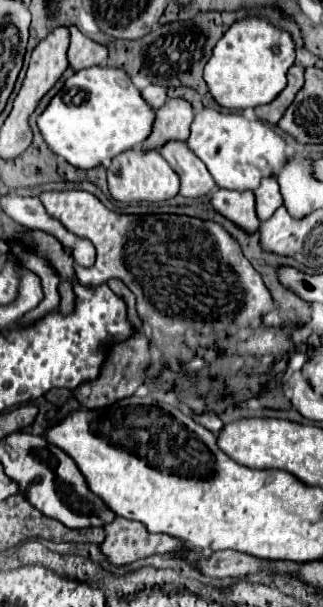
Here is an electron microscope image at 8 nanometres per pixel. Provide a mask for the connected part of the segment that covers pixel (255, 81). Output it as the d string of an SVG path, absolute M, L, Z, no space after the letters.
M247 18L241 22L235 22L225 36L217 42L211 60L205 66L205 82L209 88L209 94L215 98L215 102L227 110L251 110L255 106L263 106L267 102L273 102L277 94L287 84L287 70L295 62L295 46L291 36L285 30L275 28L267 20L261 18Z

